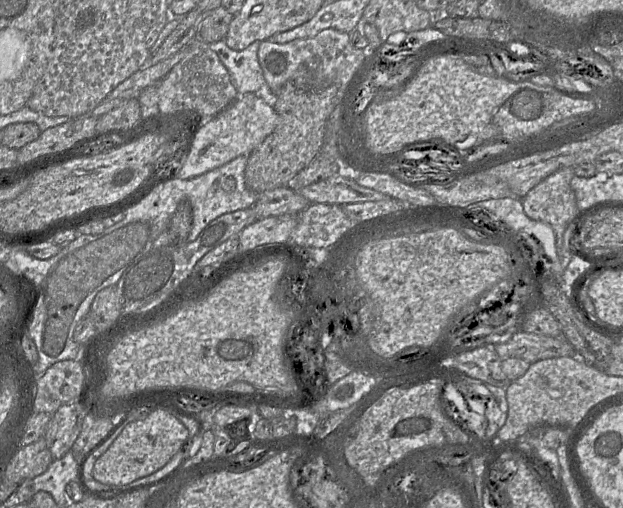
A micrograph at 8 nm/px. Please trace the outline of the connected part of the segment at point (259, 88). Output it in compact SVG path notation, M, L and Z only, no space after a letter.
M227 39L215 42L215 50L220 54L239 93L262 94L266 96L268 83L261 64L262 41L256 41L244 50L238 50Z

